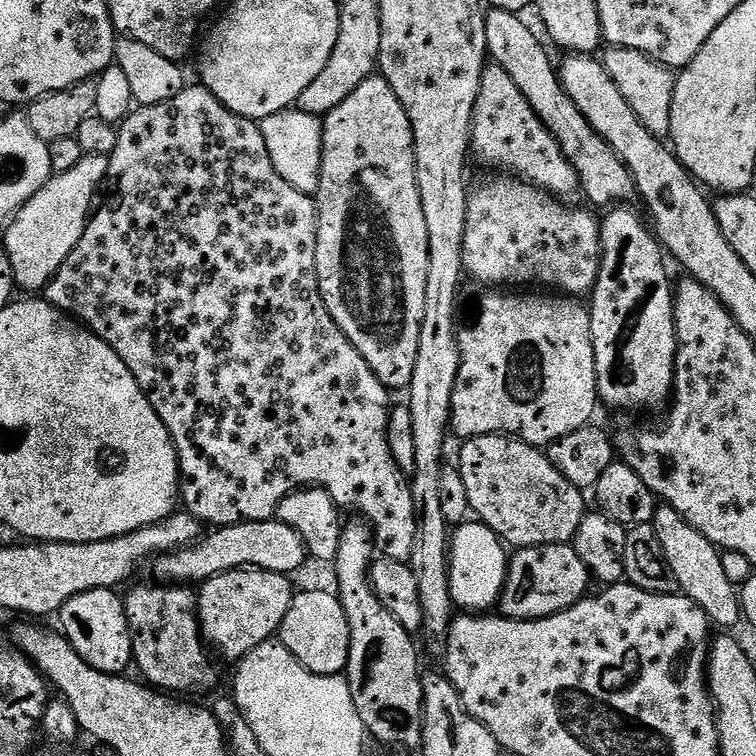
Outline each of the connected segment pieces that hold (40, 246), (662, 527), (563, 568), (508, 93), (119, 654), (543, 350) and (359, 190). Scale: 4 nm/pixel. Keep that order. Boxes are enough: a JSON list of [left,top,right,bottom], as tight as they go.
[[2,156,108,294],[651,503,742,630],[498,544,589,620],[470,66,580,198],[58,588,132,676],[451,290,598,446],[314,74,430,390]]

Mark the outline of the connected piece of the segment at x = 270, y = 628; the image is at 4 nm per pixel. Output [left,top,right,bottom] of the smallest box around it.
[196,568,294,662]

